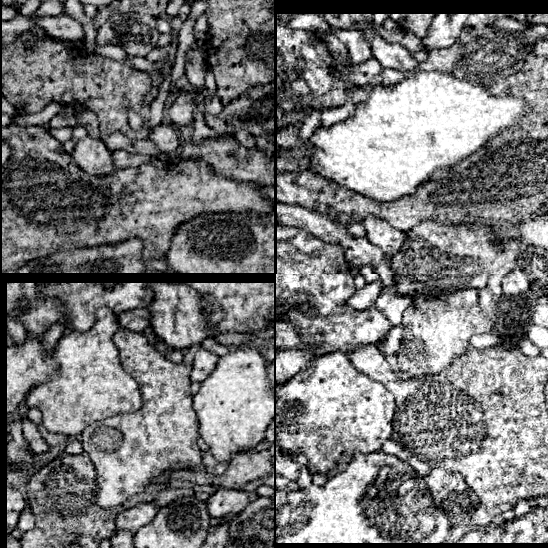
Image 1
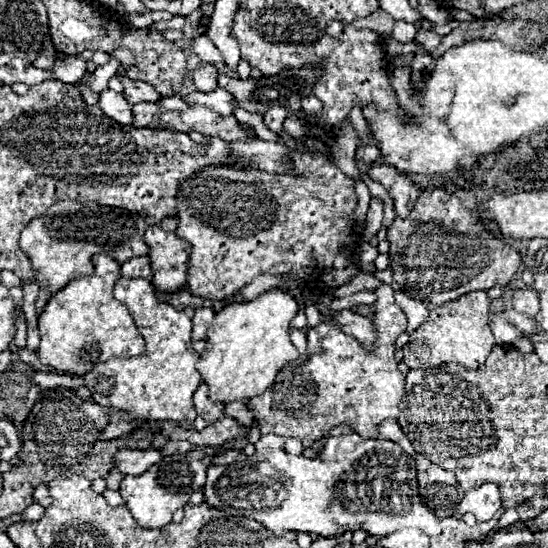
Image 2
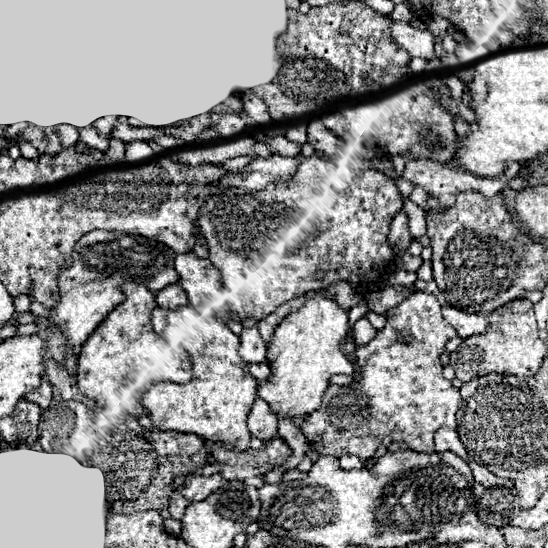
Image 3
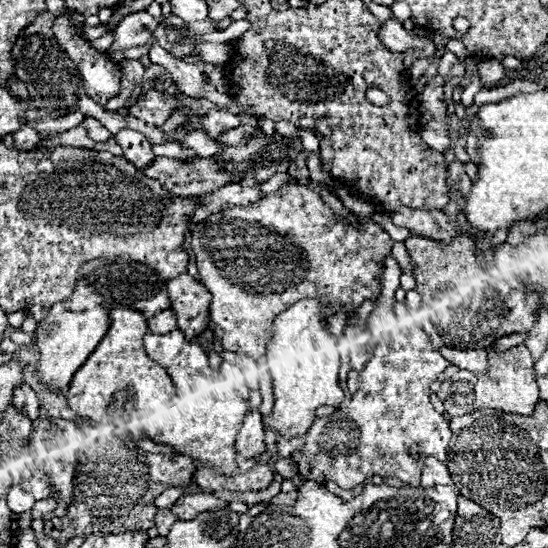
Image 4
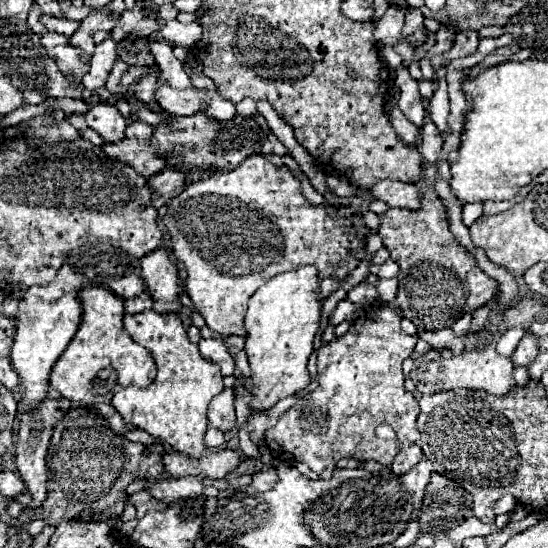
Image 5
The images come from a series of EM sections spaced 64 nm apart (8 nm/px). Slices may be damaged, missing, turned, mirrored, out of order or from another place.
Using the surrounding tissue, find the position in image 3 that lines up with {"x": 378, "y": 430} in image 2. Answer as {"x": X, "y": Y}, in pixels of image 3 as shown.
{"x": 434, "y": 443}

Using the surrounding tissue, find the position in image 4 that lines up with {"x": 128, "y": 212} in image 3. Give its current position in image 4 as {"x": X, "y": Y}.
{"x": 126, "y": 236}

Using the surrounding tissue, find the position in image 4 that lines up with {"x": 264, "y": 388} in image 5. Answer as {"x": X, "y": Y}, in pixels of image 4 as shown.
{"x": 294, "y": 405}

